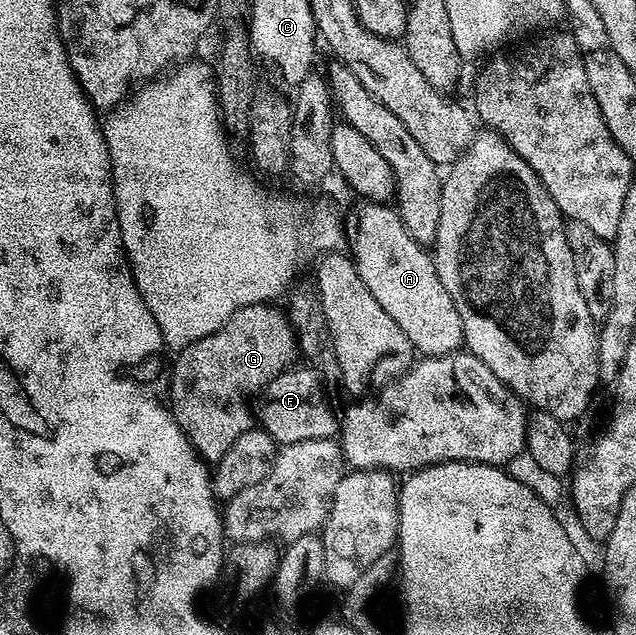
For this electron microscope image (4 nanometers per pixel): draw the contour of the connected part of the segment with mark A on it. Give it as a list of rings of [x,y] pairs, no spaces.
[[[360,200],[349,210],[348,217],[343,217],[342,227],[347,251],[362,282],[366,282],[366,290],[370,290],[374,302],[398,322],[413,349],[424,358],[451,356],[461,351],[464,331],[462,318],[458,318],[458,310],[454,310],[454,298],[450,298],[446,286],[442,286],[442,278],[438,278],[433,253],[406,234],[406,226],[402,226],[395,207]]]

